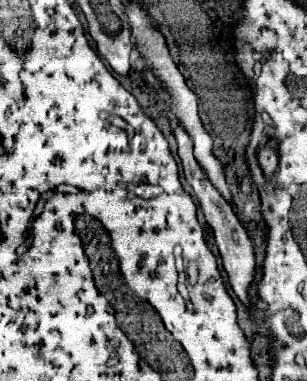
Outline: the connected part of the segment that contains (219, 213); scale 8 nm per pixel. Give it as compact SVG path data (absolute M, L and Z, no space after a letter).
M172 120L172 128L174 128L174 136L178 140L178 156L182 160L182 168L184 168L184 176L186 180L190 182L190 186L194 188L196 192L196 198L202 206L202 212L204 212L204 218L206 222L212 226L214 230L214 238L216 238L216 244L218 244L218 250L220 250L220 256L222 256L222 266L228 274L228 282L234 290L234 294L240 298L240 302L250 308L250 294L248 294L248 288L250 284L254 282L254 276L256 276L256 258L254 258L254 248L252 248L252 242L244 230L244 226L240 224L240 220L236 218L232 206L228 202L224 202L224 198L220 196L220 192L204 178L204 172L200 170L196 158L194 158L194 150L192 150L192 140L188 138L188 134L184 134L184 130L180 130L180 126L176 126L176 122Z

